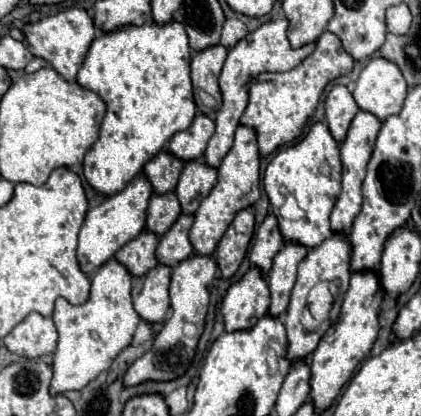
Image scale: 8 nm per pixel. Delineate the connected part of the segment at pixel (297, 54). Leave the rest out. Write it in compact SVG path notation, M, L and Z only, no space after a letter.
M286 19L268 21L262 27L258 27L256 31L248 33L242 41L238 41L228 51L226 63L224 63L224 67L220 71L220 77L218 77L224 103L216 113L216 131L214 131L212 139L208 141L208 147L206 147L206 153L204 153L204 163L208 167L216 169L222 163L222 159L226 157L226 153L230 151L230 147L232 147L234 131L236 131L238 121L240 121L240 117L242 117L242 113L246 109L246 103L248 103L248 85L252 83L252 79L256 79L260 73L266 73L266 71L276 71L276 73L290 71L296 65L300 65L312 53L312 49L314 49L312 43L304 45L300 49L292 49L290 43L288 43L288 37L286 37L286 27L288 27Z

